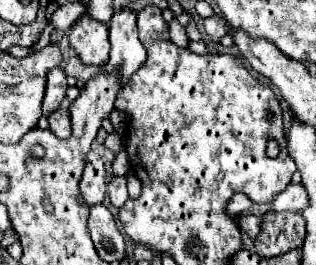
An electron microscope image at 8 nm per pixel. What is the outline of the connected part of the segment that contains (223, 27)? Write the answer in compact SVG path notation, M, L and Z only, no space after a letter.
M221 16L205 18L203 24L205 24L205 32L207 32L207 36L209 36L215 44L219 44L219 40L229 32L229 28L227 28L227 24L225 24L225 18L221 18Z

